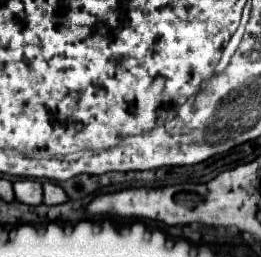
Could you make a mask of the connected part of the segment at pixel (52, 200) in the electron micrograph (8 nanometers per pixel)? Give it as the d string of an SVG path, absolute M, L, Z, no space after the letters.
M46 181L44 183L44 203L46 205L60 205L60 203L66 203L68 201L68 195L64 193L64 189L52 181Z

